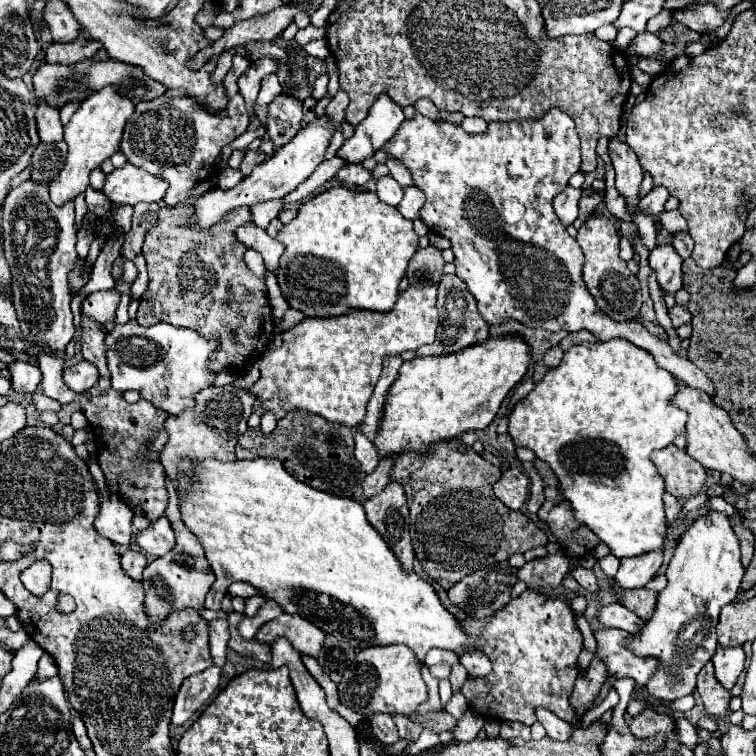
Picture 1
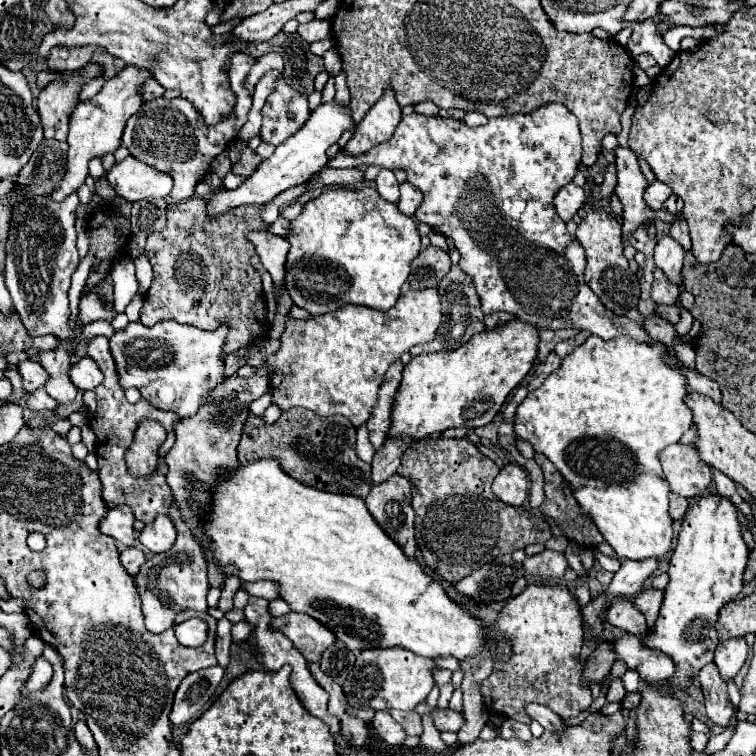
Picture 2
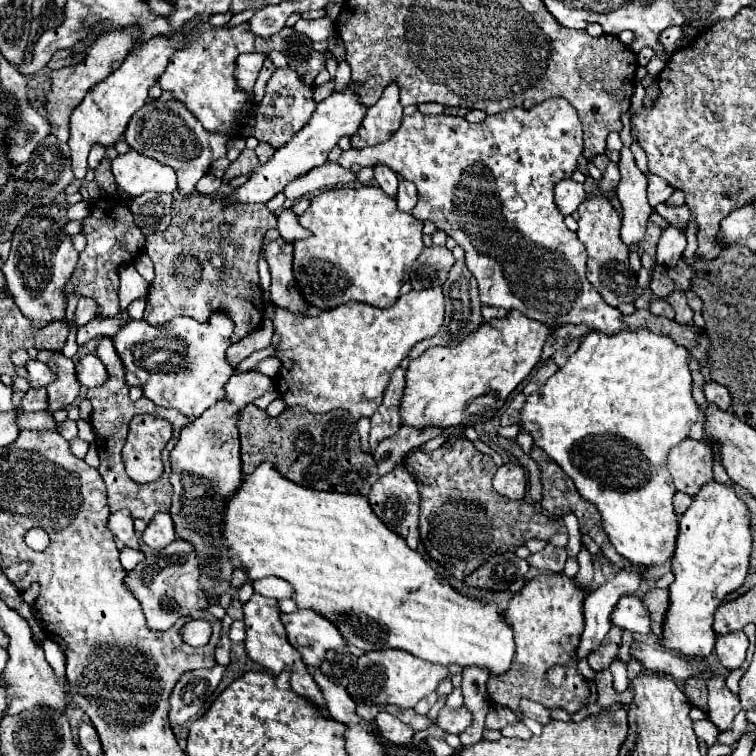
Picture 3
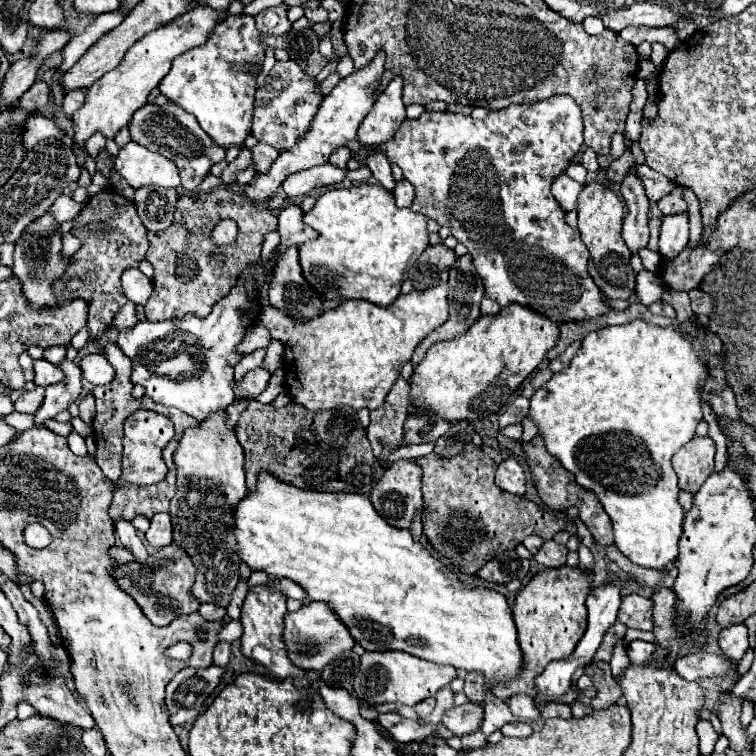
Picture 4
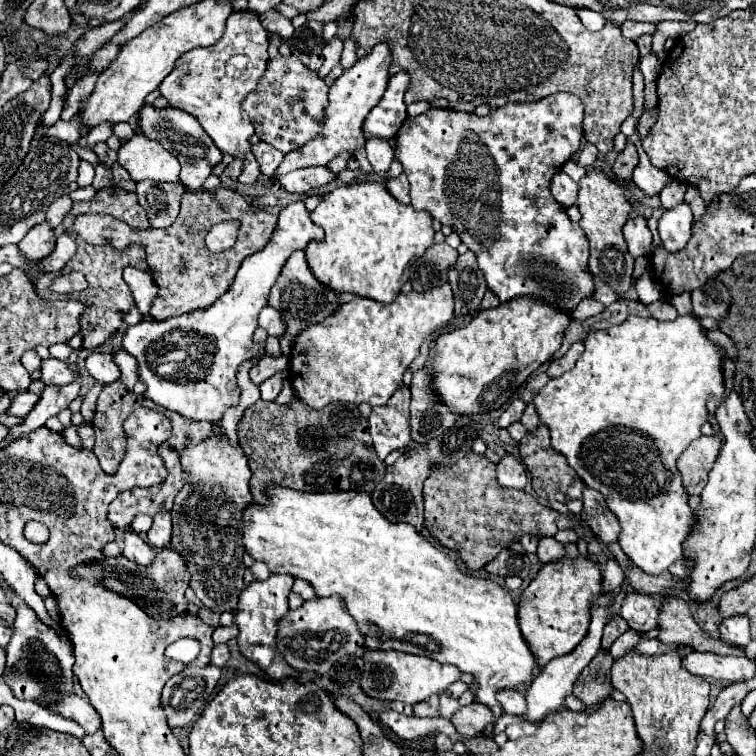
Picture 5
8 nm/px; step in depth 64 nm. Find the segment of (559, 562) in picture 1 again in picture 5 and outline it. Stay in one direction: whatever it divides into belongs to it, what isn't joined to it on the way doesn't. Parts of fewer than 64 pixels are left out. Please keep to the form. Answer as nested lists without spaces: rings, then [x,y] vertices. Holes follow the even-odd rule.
[[[540,538],[538,542],[538,558],[542,562],[554,562],[554,560],[560,560],[566,552],[564,552],[564,546],[554,540],[554,538]]]

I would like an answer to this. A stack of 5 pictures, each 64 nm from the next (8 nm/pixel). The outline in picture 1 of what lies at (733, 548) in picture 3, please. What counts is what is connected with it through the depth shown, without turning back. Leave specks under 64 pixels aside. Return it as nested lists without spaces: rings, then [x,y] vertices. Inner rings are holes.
[[[708,508],[682,534],[668,564],[668,586],[658,594],[654,616],[626,644],[636,656],[656,656],[662,664],[646,684],[650,696],[672,702],[694,690],[696,674],[712,660],[718,646],[716,624],[720,608],[736,600],[744,576],[740,558],[740,540],[736,540],[730,516],[724,512]]]

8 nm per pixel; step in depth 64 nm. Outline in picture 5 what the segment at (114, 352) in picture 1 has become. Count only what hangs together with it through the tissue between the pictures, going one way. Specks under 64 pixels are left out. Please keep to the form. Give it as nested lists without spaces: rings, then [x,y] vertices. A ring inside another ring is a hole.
[[[298,200],[288,204],[278,216],[278,226],[268,246],[242,262],[228,292],[222,294],[210,308],[194,310],[160,322],[144,320],[136,326],[128,326],[122,346],[138,360],[140,380],[144,380],[148,386],[144,396],[166,410],[182,414],[188,420],[220,422],[224,412],[230,406],[236,406],[240,400],[240,388],[236,380],[240,364],[264,354],[264,346],[254,342],[254,332],[258,328],[256,318],[268,304],[268,294],[280,276],[280,268],[284,268],[284,262],[292,252],[304,250],[308,242],[320,238],[324,238],[324,230],[310,220],[310,212],[306,210],[304,202]],[[174,348],[186,350],[194,362],[186,368],[180,368],[186,374],[172,374],[164,378],[156,370],[162,364],[164,352]]]

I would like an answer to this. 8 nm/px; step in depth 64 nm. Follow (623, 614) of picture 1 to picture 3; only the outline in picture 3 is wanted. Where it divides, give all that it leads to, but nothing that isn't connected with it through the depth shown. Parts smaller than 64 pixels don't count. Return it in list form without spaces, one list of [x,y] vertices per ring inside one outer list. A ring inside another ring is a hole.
[[[624,596],[616,604],[612,612],[612,624],[632,630],[638,634],[648,634],[650,632],[650,618],[648,618],[648,608],[644,606],[642,598],[638,596]]]

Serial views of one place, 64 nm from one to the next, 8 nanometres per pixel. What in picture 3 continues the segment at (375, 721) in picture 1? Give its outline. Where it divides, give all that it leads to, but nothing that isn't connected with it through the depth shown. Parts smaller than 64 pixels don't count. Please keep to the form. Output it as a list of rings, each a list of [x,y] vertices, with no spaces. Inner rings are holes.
[[[380,712],[376,716],[376,726],[380,734],[394,744],[408,744],[416,736],[416,730],[410,724],[404,724],[402,720],[398,720],[388,712]]]

